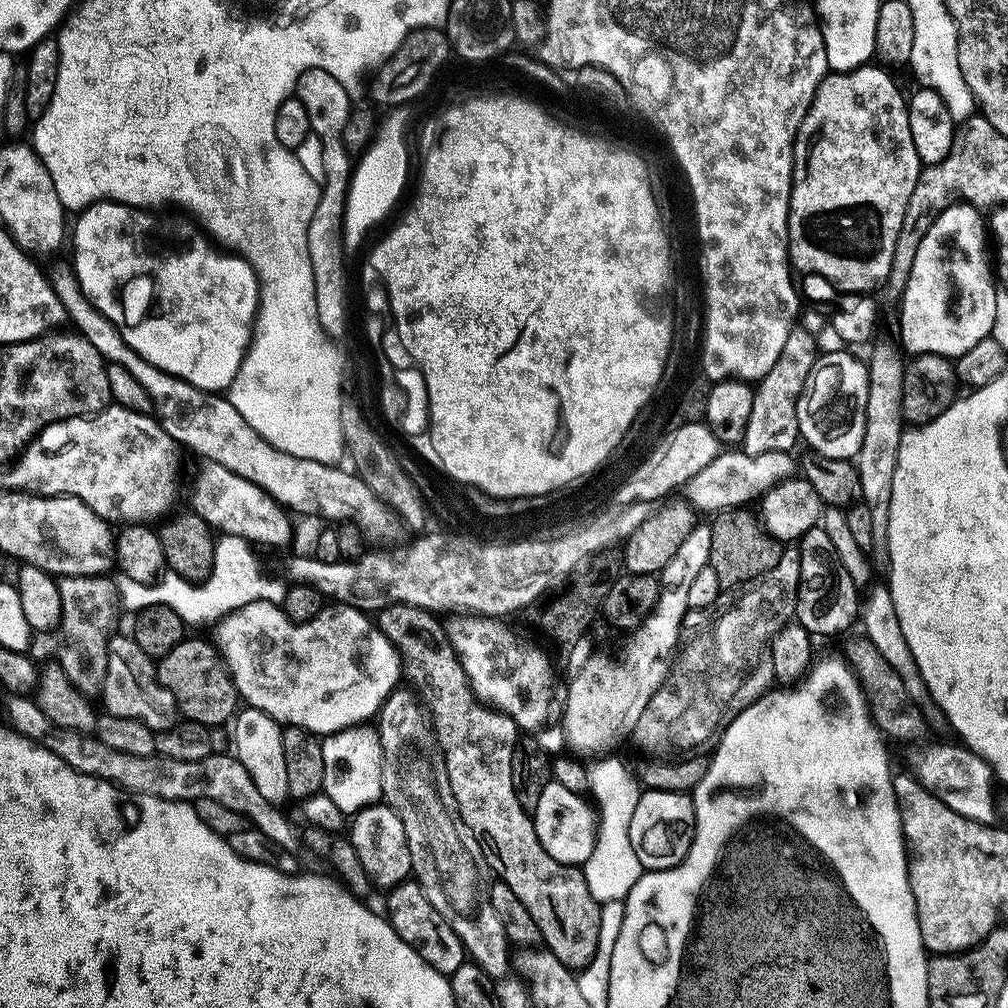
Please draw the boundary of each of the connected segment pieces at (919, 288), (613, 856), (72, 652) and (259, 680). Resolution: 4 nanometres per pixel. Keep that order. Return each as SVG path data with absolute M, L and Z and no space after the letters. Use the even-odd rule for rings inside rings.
M952 202L932 219L932 224L924 231L922 242L914 254L914 266L910 270L908 285L900 307L900 340L909 348L909 353L929 352L955 358L966 354L970 346L989 339L995 318L995 296L998 289L994 279L994 268L990 263L990 252L984 249L986 240L986 220L980 217L979 207L968 202Z
M608 758L598 761L597 764L588 764L586 768L587 783L592 786L592 792L597 800L595 803L598 805L598 831L594 850L587 862L582 865L582 871L586 878L586 886L590 886L590 894L599 905L615 900L623 901L642 874L638 854L634 854L634 846L630 846L630 818L638 802L624 798L624 788L630 786L630 782L629 778L620 774L621 767L618 766L618 758Z
M97 574L94 576L66 576L59 581L60 597L62 598L62 618L60 619L60 626L58 629L59 635L62 637L62 643L59 645L58 663L65 672L66 678L73 684L76 690L80 691L87 698L99 697L104 690L104 683L106 682L106 666L108 665L108 639L114 635L112 628L116 624L116 608L118 609L118 593L113 581L107 580L107 575Z
M259 600L258 602L247 604L240 608L239 611L232 612L231 615L224 617L223 620L215 625L214 631L216 631L216 636L214 635L215 643L218 645L228 668L232 671L232 678L236 682L236 689L240 692L241 701L247 707L257 708L266 714L270 714L270 718L274 718L281 726L292 725L294 727L304 728L310 733L315 733L320 738L331 736L334 732L341 732L344 728L354 728L371 721L380 711L387 697L401 683L400 664L402 665L402 655L399 649L373 623L369 613L363 612L358 608L352 608L348 604L337 603L335 606L326 606L313 620L295 624L284 613L283 607L280 604L271 604L265 600Z

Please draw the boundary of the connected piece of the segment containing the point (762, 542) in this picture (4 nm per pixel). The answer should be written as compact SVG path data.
M745 507L730 508L715 513L711 521L712 537L710 538L709 565L718 574L721 589L737 588L766 570L774 570L782 551L781 541L769 536Z

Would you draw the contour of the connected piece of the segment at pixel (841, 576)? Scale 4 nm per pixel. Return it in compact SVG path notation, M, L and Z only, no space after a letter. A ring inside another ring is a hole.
M814 527L801 536L798 541L800 550L800 589L796 595L795 619L813 637L832 636L835 632L844 632L857 619L862 607L862 596L856 587L857 581L846 574L846 566L842 566L842 558L838 558L838 550L834 550L834 542L822 527Z

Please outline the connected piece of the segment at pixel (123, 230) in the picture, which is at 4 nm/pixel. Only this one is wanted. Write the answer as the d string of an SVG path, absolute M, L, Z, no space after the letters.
M97 200L96 203L88 205L77 215L80 217L77 218L76 225L73 228L71 225L70 228L71 271L74 273L77 283L80 284L80 292L87 298L89 304L116 327L122 339L142 359L150 362L156 368L161 368L164 372L169 372L171 376L182 378L202 390L223 393L231 386L232 379L238 374L240 364L244 361L244 355L248 352L248 345L252 342L256 314L260 307L260 279L242 255L233 254L228 250L219 252L218 249L212 248L213 241L201 231L195 219L184 214L179 214L180 216L155 216L154 213L155 211L147 208L132 208L128 204L115 204L112 200Z

